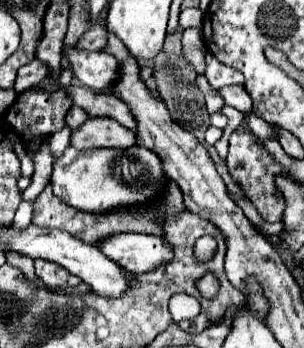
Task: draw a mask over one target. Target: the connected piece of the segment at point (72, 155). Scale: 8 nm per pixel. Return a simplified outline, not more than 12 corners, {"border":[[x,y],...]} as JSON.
{"border":[[69,146],[53,164],[53,192],[73,208],[109,212],[161,192],[155,152],[142,187],[113,176],[123,150]]}

